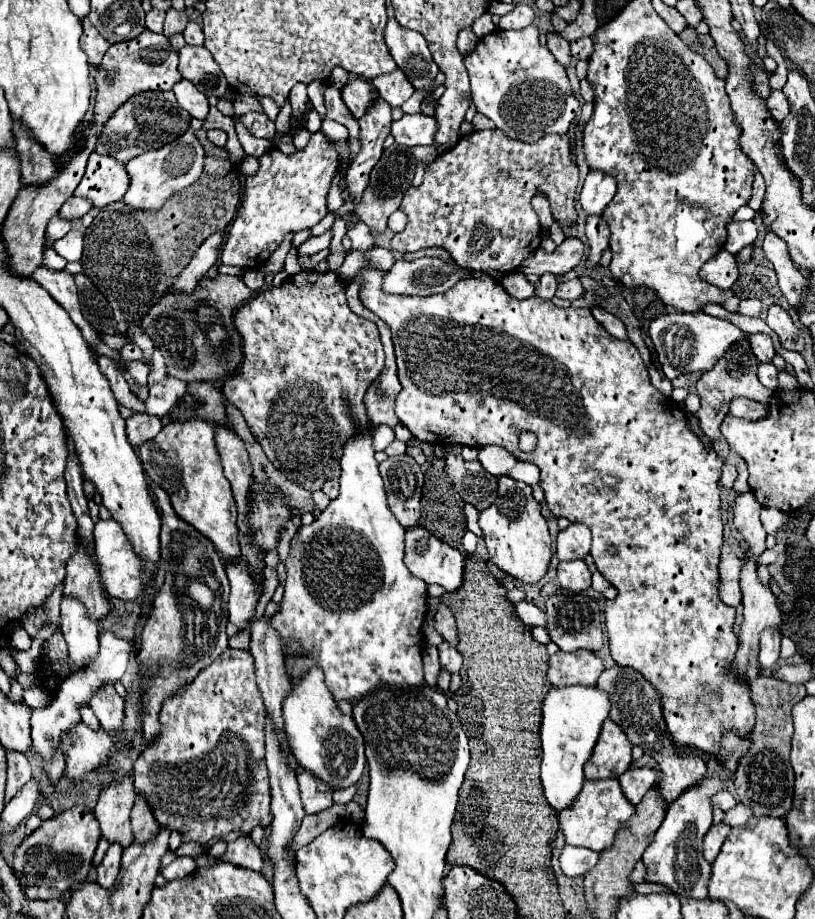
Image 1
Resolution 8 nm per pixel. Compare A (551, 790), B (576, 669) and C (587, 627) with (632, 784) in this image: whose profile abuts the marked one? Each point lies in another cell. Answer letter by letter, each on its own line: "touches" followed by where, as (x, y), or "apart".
A: apart
B: apart
C: apart

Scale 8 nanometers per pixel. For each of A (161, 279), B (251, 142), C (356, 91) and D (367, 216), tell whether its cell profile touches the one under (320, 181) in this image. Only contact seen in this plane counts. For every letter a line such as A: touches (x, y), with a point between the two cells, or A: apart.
A: touches (237, 206)
B: touches (266, 152)
C: apart
D: apart

